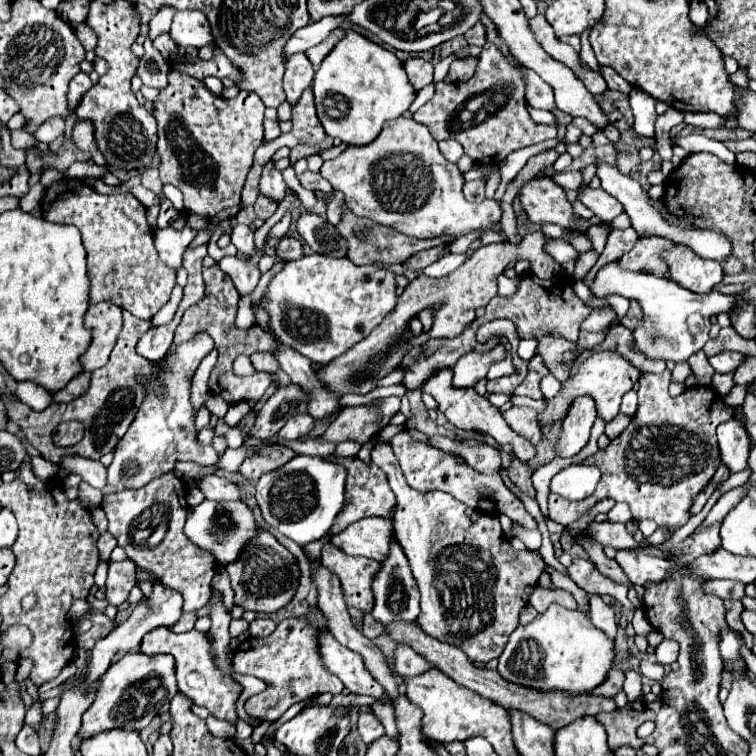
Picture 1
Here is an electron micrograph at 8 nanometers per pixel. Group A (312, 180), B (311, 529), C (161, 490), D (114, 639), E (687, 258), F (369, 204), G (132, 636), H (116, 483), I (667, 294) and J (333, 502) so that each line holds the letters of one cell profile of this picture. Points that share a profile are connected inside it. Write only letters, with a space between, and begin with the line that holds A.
A
B J
C
D G
E
F
H
I

